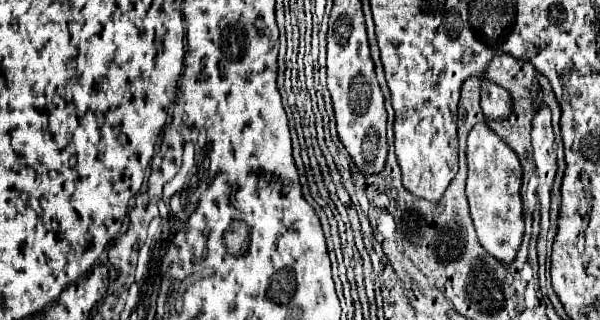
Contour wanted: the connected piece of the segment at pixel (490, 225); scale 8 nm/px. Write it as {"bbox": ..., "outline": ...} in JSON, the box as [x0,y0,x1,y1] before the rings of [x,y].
{"bbox":[467,125,523,265],"outline":[[[475,125],[467,139],[467,165],[467,199],[479,243],[487,253],[509,265],[523,237],[519,157],[487,125]]]}

